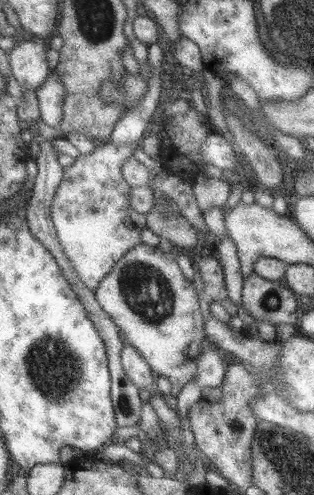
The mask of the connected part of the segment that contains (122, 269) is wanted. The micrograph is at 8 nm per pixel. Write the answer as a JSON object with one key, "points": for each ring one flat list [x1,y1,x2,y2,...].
{"points":[[140,243,118,260,114,267,101,279,94,289,96,301,109,319,118,327,125,343,129,343,150,366,155,376,166,376,170,380,170,395,175,397,181,387,189,381,194,381,196,360,201,352,199,345,205,336,202,314,198,306,197,294,192,281,186,280,175,261,175,252,164,253,156,247,148,247]]}

